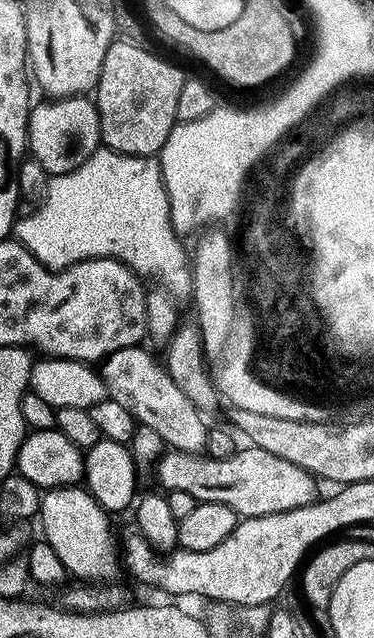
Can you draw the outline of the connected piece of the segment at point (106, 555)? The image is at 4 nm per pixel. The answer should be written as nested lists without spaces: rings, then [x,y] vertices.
[[[83,486],[53,487],[40,496],[38,522],[44,530],[43,542],[58,553],[65,572],[69,576],[77,575],[77,580],[112,581],[122,571],[118,539],[112,536],[112,523],[108,519],[111,519],[109,512],[100,507]]]

